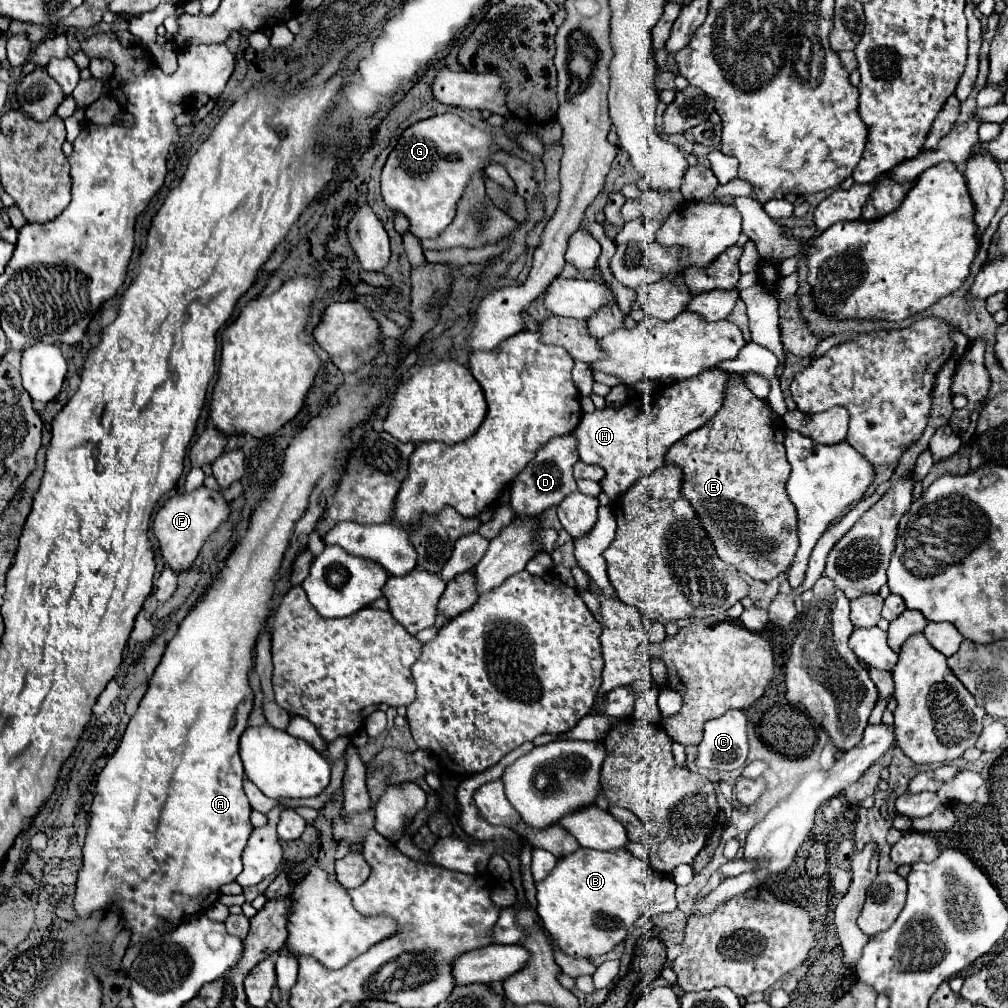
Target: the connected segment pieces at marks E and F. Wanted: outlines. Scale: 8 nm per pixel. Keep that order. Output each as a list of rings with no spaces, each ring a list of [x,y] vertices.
[[[729,374],[721,410],[715,412],[707,424],[689,432],[683,440],[677,440],[669,448],[665,462],[679,464],[683,468],[683,496],[691,500],[701,524],[717,548],[719,558],[749,574],[753,580],[773,580],[791,566],[795,548],[799,548],[799,538],[795,536],[797,516],[785,492],[785,482],[791,470],[783,448],[785,424],[771,406],[747,390],[739,378],[739,374]]]
[[[199,488],[191,494],[177,494],[169,498],[155,514],[153,520],[153,534],[159,542],[161,556],[173,572],[183,572],[187,570],[193,560],[197,558],[203,542],[207,540],[209,534],[213,534],[225,520],[229,518],[229,504],[221,496],[221,492],[209,490],[209,488]]]

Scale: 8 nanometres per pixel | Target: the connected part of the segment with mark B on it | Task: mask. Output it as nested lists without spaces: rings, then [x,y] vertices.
[[[579,848],[577,852],[559,858],[551,874],[537,882],[537,912],[543,920],[543,928],[553,936],[553,942],[561,952],[571,958],[595,958],[619,946],[639,916],[673,912],[677,908],[675,888],[675,882],[667,874],[653,870],[645,860],[633,856],[625,848],[607,852]]]

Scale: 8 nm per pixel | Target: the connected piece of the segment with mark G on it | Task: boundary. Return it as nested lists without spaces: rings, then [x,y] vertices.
[[[439,114],[427,120],[421,120],[413,126],[409,126],[397,146],[393,148],[393,152],[389,154],[383,172],[381,172],[381,194],[385,204],[391,210],[397,210],[401,214],[405,214],[411,222],[411,232],[417,238],[435,238],[443,228],[447,228],[453,218],[455,218],[455,208],[459,198],[463,196],[463,190],[471,178],[473,172],[477,172],[479,168],[485,168],[485,158],[491,154],[491,146],[493,146],[493,138],[491,132],[483,132],[471,124],[467,124],[465,120],[461,120],[455,114]]]

